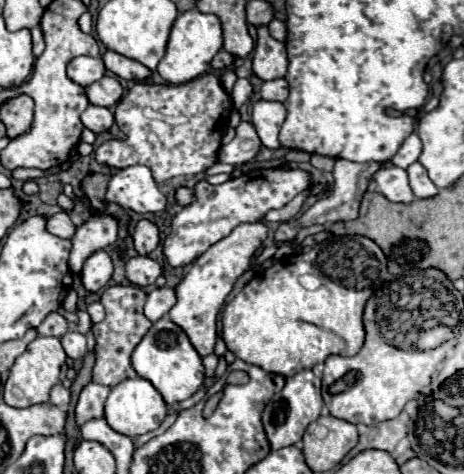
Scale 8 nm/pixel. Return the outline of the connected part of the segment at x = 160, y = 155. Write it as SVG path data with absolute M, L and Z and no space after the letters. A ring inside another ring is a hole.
M214 73L200 75L182 85L158 85L148 81L138 81L130 87L128 95L120 99L116 105L116 123L126 133L124 141L106 141L96 149L98 163L124 169L130 165L146 165L152 169L154 179L158 183L178 177L178 175L200 175L208 167L212 167L218 159L220 139L228 127L228 115L232 111L232 99L226 93L222 81Z

